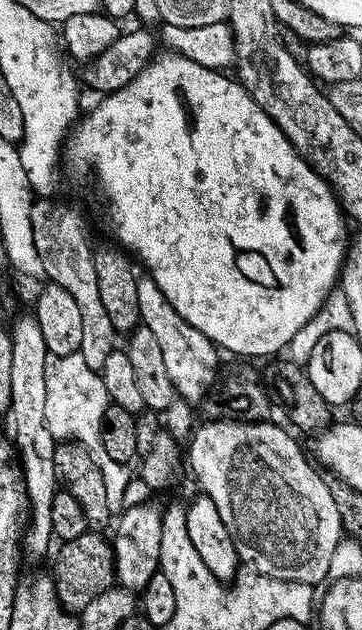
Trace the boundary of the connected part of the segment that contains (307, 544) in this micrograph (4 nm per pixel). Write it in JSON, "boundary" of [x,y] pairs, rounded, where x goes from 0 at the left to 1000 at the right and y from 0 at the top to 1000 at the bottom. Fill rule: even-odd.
{"boundary":[[[605,665],[558,673],[530,686],[517,703],[522,741],[552,778],[594,795],[594,808],[605,808],[605,821],[616,821],[616,833],[627,833],[627,846],[649,859],[657,889],[738,916],[807,925],[895,927],[914,884],[925,884],[925,871],[948,854],[936,808],[925,808],[901,756],[854,737],[829,706],[754,668],[671,671]]]}

